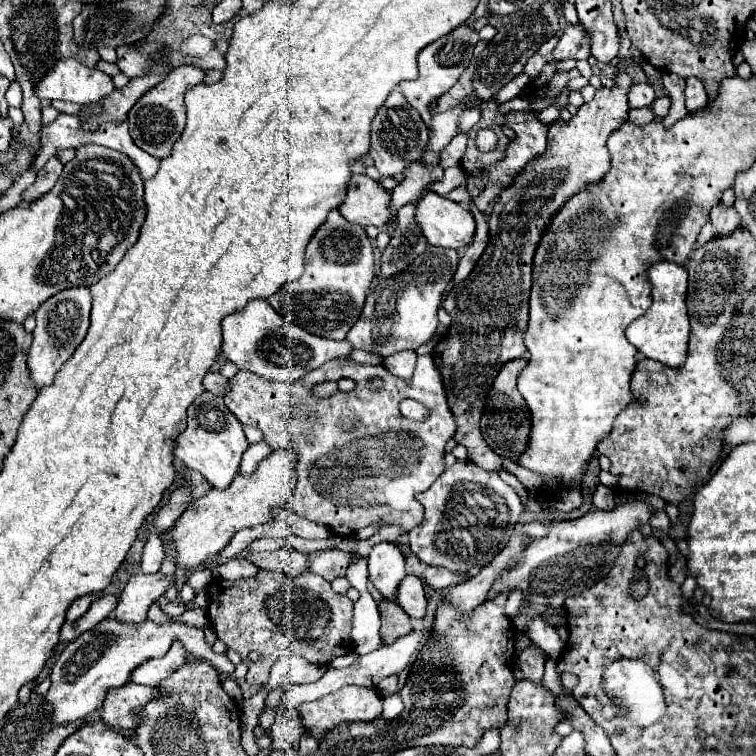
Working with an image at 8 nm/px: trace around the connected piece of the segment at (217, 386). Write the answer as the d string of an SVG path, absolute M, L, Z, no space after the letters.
M210 370L206 374L206 378L204 378L204 386L206 386L208 392L212 392L216 396L224 396L228 392L228 388L230 388L230 380L226 376L222 376L220 372Z

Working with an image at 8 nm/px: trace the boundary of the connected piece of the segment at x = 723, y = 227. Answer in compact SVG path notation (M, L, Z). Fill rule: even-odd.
M722 204L714 206L710 210L710 220L712 220L712 226L720 232L720 236L726 236L740 226L740 214L732 206L730 208L726 208Z

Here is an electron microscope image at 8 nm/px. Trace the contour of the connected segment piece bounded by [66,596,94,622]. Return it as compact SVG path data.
M82 596L82 598L78 598L78 600L74 600L72 602L72 606L68 608L68 612L66 612L66 622L74 622L74 620L78 620L88 608L90 608L90 604L92 604L92 596Z

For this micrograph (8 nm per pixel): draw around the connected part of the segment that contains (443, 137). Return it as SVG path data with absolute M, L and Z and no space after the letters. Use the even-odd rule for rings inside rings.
M456 106L442 114L432 114L432 134L428 142L428 150L442 152L444 146L458 134L458 118L464 110L471 109L471 106Z

